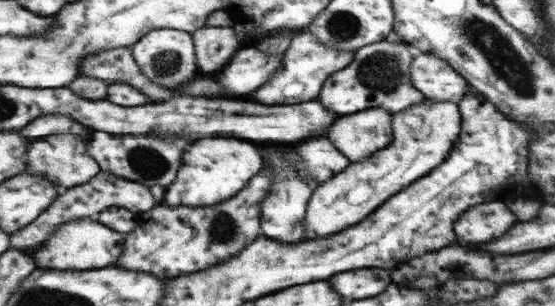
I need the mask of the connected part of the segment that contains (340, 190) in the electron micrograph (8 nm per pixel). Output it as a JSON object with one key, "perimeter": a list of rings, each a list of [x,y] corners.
{"perimeter":[[[424,100],[418,106],[410,106],[410,110],[394,114],[394,142],[386,150],[380,150],[374,158],[364,162],[350,164],[342,174],[330,178],[330,184],[324,181],[312,187],[305,213],[306,240],[316,240],[360,222],[382,200],[390,198],[390,194],[400,192],[408,182],[418,180],[444,162],[460,132],[460,120],[457,103],[432,100]]]}

